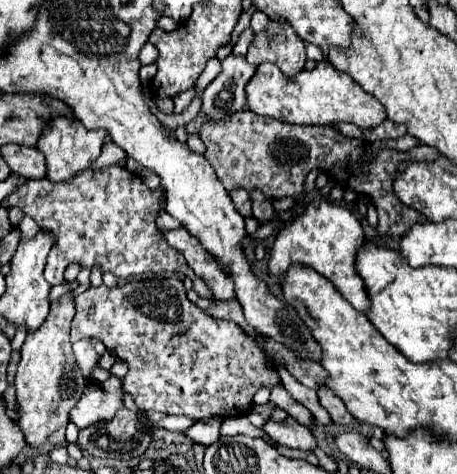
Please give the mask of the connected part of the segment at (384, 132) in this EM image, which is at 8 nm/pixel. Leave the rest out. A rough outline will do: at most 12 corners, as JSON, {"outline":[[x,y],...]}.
{"outline":[[383,121],[373,131],[375,139],[397,139],[407,133],[403,125]]}

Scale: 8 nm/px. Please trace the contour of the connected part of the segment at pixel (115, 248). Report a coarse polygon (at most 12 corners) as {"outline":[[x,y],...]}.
{"outline":[[125,167],[29,179],[19,207],[55,235],[45,279],[69,263],[117,279],[177,271],[213,293],[155,221],[163,187]]}

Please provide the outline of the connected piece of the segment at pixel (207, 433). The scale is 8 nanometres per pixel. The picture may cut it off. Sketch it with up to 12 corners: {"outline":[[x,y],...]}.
{"outline":[[201,419],[187,436],[207,447],[221,435],[223,419]]}

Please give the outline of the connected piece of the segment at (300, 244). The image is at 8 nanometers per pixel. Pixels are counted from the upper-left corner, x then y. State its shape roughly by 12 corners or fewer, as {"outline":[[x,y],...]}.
{"outline":[[323,197],[277,231],[271,275],[293,263],[327,277],[357,311],[365,239],[349,209]]}

